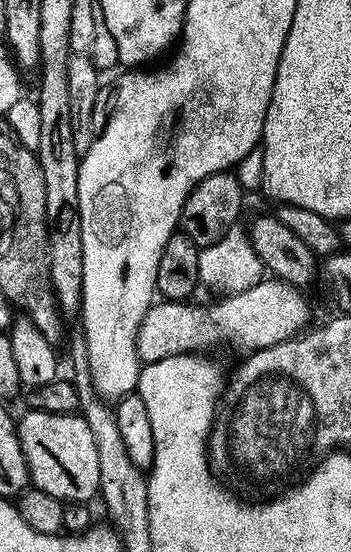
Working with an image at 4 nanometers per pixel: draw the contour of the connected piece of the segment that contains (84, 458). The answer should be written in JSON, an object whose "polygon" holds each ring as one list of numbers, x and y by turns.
{"polygon":[[28,409,25,412,24,418,19,418,18,424,16,426,16,434,20,440,20,446,22,447,22,455,26,459,28,464,28,476,30,478,31,484,37,489,46,491,46,495,54,495,62,502,81,502,88,503,91,502,90,499,93,496,94,498,99,494,100,491,100,476,98,475,98,447,94,447,94,435,90,432,90,427,86,423,86,419,82,415,77,415,73,413,51,413,46,410,38,409]]}

